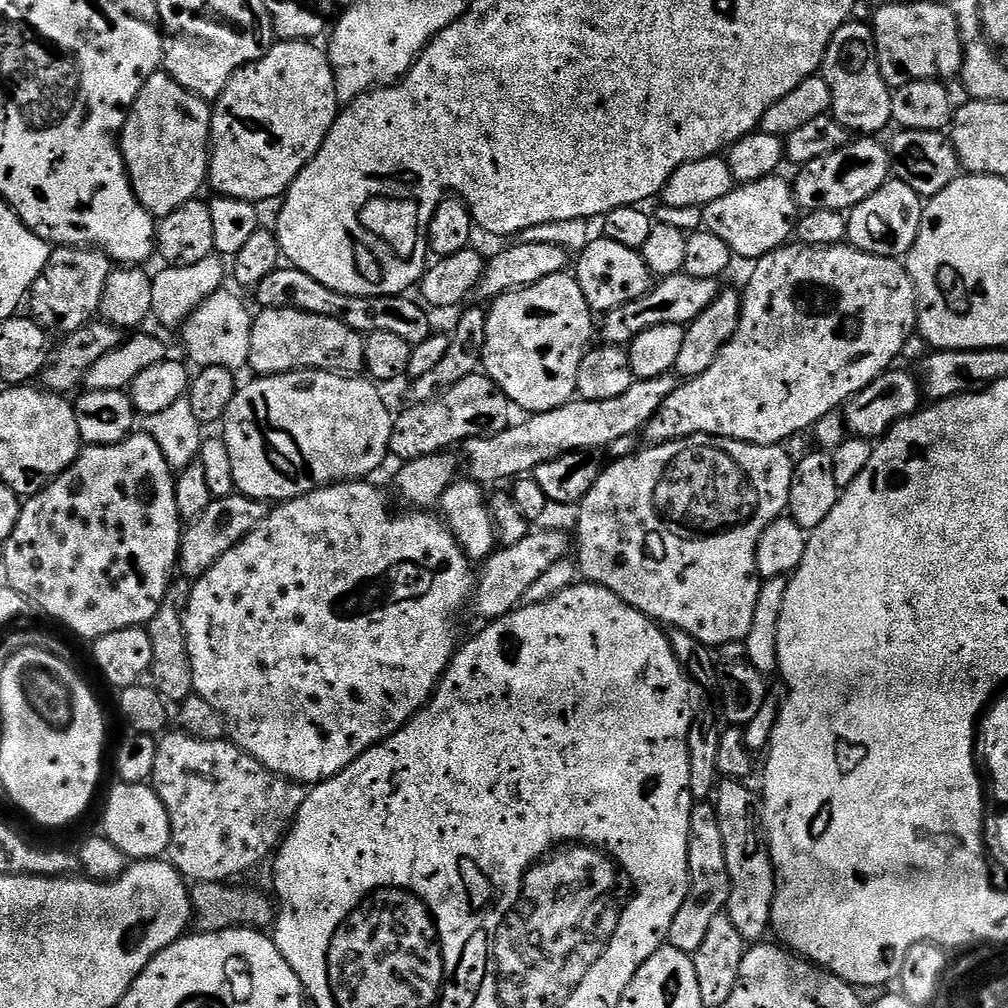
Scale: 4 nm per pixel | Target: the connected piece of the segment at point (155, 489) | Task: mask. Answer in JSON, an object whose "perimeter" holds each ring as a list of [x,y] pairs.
{"perimeter":[[[137,431],[118,444],[94,444],[85,447],[78,459],[57,480],[51,480],[38,494],[27,497],[21,503],[18,522],[2,544],[7,587],[18,590],[18,594],[28,599],[29,605],[36,607],[37,604],[46,615],[61,620],[70,631],[85,636],[88,642],[94,642],[99,636],[114,634],[118,630],[148,625],[154,614],[158,614],[160,603],[173,582],[180,559],[182,521],[176,505],[176,481],[174,469],[166,462],[158,442],[154,442],[147,431]]]}

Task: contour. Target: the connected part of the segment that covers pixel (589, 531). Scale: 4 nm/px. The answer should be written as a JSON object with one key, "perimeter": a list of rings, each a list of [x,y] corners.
{"perimeter":[[[686,436],[682,440],[673,440],[671,444],[658,444],[645,449],[645,452],[640,452],[637,456],[614,461],[609,468],[607,465],[601,471],[598,482],[594,482],[594,486],[580,501],[580,513],[576,516],[576,532],[574,531],[574,560],[579,575],[587,583],[597,584],[618,594],[622,602],[636,608],[643,616],[649,616],[669,629],[685,632],[698,642],[708,645],[709,649],[719,650],[724,644],[739,644],[750,634],[750,626],[754,626],[754,608],[758,606],[762,583],[760,572],[756,569],[758,542],[766,526],[785,515],[790,498],[793,457],[788,457],[783,452],[783,447],[774,444],[747,444],[721,436]]]}

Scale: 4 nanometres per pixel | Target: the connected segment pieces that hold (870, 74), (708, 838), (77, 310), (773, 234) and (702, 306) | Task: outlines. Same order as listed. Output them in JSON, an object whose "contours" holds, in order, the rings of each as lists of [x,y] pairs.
{"contours":[[[[857,18],[849,19],[830,38],[830,46],[824,55],[822,75],[826,86],[830,86],[830,98],[832,99],[831,115],[843,127],[852,134],[880,134],[884,127],[892,124],[892,92],[888,83],[882,78],[882,70],[878,66],[878,54],[876,53],[876,39],[872,33],[871,23],[864,24]]],[[[708,802],[697,803],[692,810],[692,837],[688,843],[688,897],[670,926],[667,943],[683,952],[695,954],[710,930],[710,922],[725,911],[731,894],[726,846],[722,846],[722,826],[718,826],[715,807]]],[[[57,247],[31,288],[31,315],[41,328],[52,334],[67,334],[92,323],[100,311],[102,294],[106,290],[106,278],[113,271],[113,261],[99,248]]],[[[780,174],[733,187],[726,198],[718,198],[718,202],[710,202],[703,209],[703,231],[718,234],[718,238],[730,246],[733,257],[740,259],[741,256],[749,262],[759,260],[775,248],[785,247],[793,239],[798,219],[793,185],[789,181],[787,184]]],[[[686,275],[665,276],[642,298],[630,302],[626,306],[616,308],[613,312],[607,313],[604,320],[604,337],[603,339],[609,344],[617,346],[631,345],[638,334],[650,330],[654,326],[663,324],[678,324],[687,326],[714,302],[714,298],[722,290],[721,285],[714,280],[706,278],[690,278]]]]}

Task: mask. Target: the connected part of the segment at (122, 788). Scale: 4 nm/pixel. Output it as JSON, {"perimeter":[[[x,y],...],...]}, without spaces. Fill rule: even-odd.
{"perimeter":[[[116,782],[108,801],[104,804],[102,835],[109,839],[129,861],[158,860],[167,857],[170,846],[170,818],[166,814],[166,806],[162,806],[162,798],[158,798],[151,783]]]}

